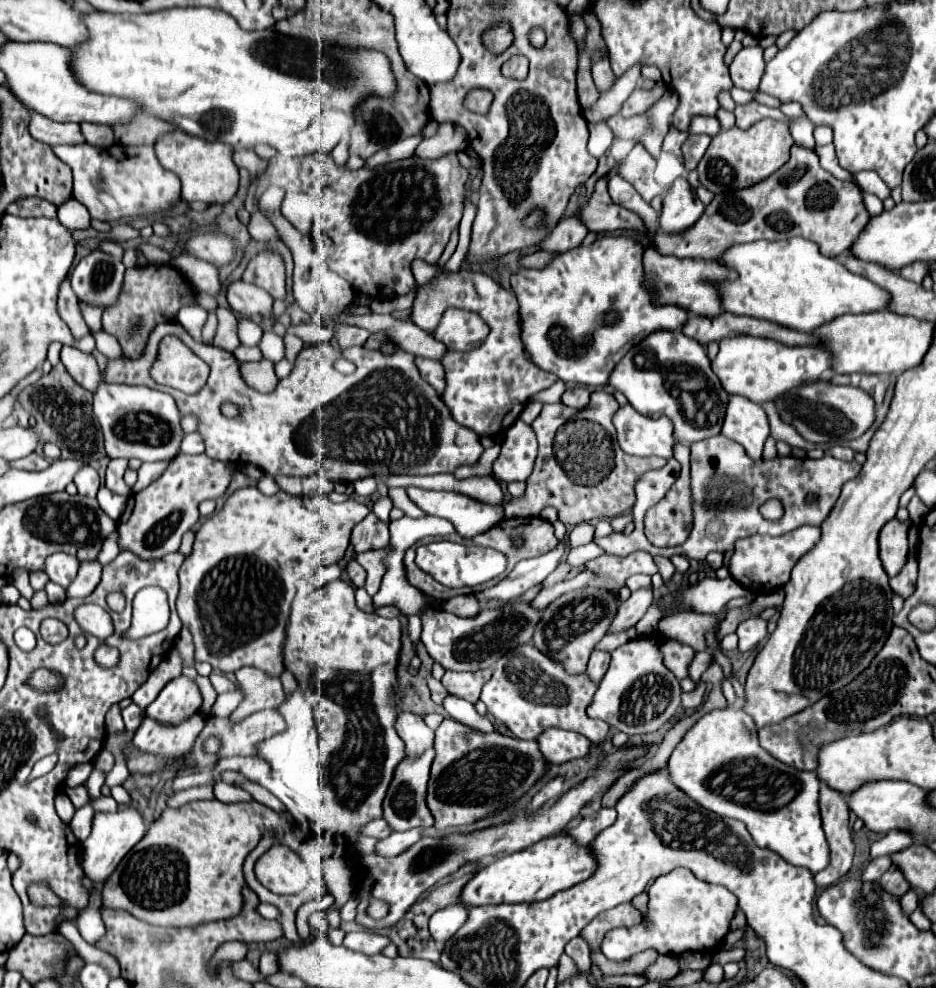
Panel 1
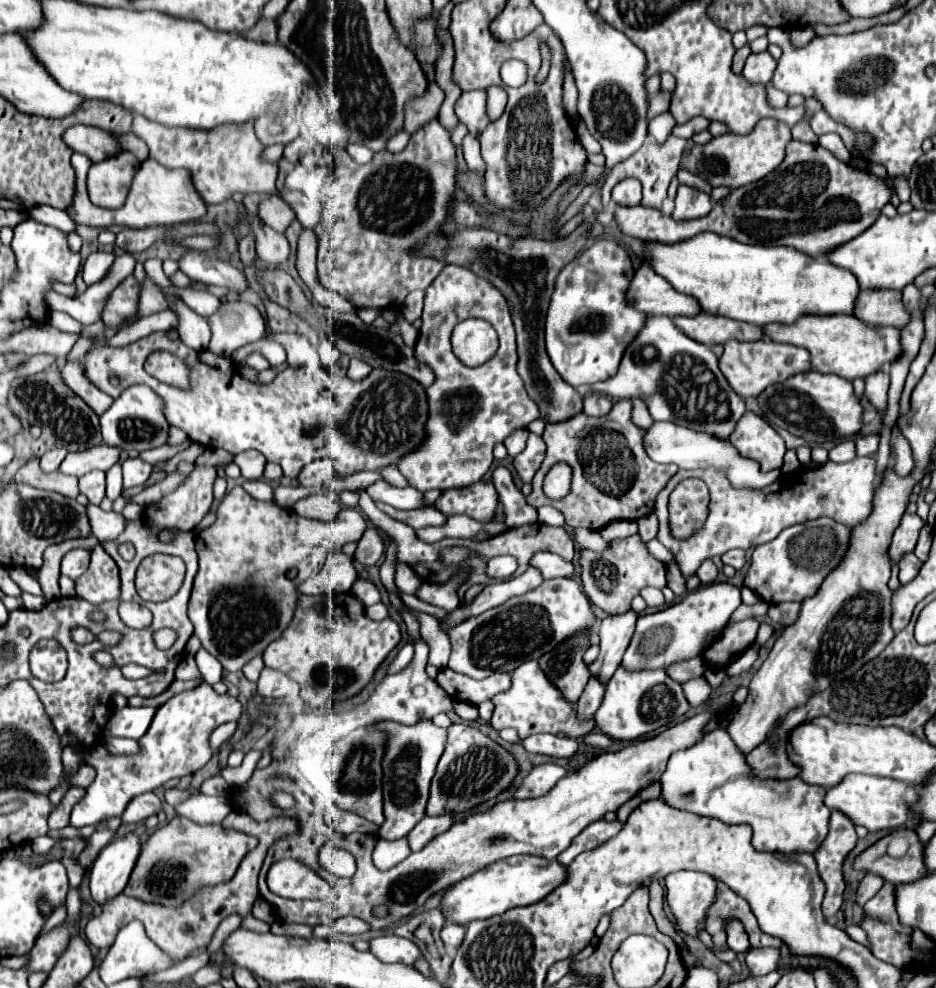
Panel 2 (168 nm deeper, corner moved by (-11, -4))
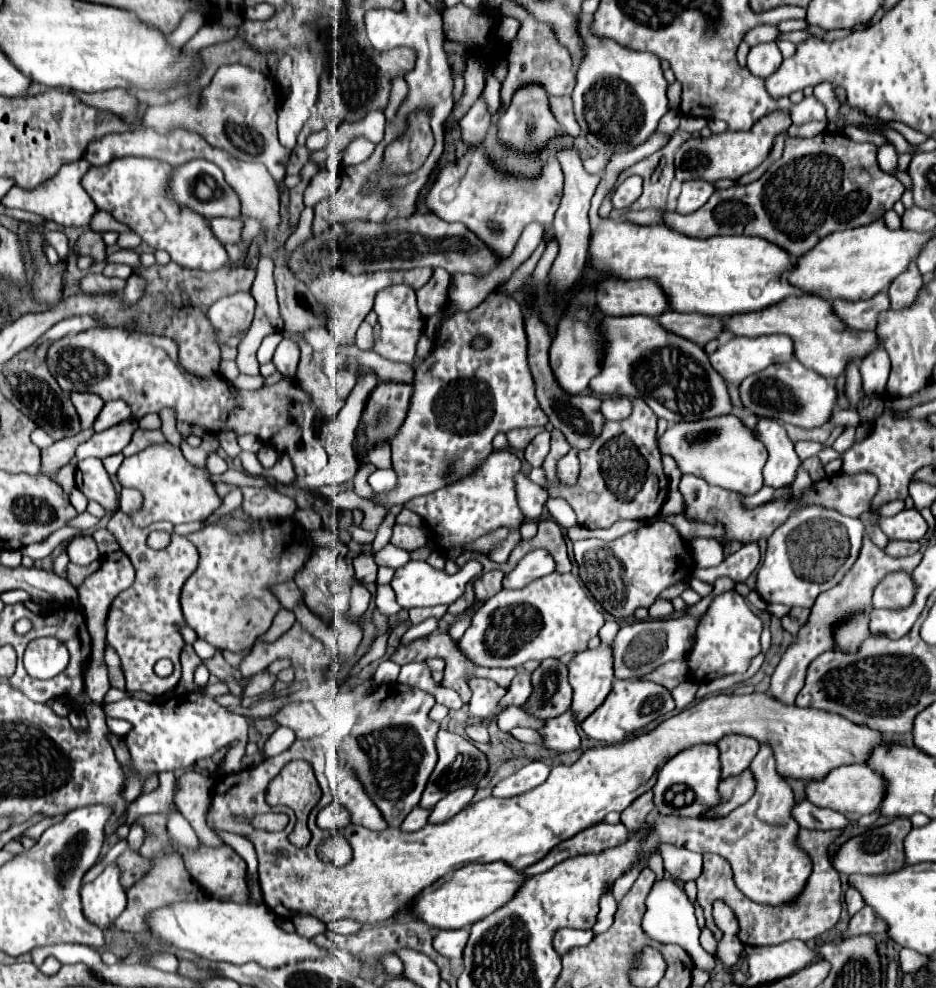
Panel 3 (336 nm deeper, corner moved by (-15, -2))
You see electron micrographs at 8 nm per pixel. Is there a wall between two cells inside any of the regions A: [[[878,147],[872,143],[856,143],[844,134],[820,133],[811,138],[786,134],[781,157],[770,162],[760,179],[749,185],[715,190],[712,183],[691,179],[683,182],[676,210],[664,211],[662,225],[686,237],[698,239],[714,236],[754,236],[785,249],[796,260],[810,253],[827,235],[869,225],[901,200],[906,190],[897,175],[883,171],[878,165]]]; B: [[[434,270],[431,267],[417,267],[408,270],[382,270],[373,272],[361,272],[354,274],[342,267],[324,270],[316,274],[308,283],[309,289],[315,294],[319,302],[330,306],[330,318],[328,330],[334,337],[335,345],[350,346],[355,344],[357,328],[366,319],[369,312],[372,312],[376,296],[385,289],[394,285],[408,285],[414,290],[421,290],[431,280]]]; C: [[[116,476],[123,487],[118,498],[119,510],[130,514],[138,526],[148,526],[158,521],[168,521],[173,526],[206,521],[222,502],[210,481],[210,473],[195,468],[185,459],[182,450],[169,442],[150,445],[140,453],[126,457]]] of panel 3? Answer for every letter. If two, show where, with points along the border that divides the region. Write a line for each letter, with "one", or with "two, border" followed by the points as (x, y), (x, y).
A: two, border (715, 190), (706, 202), (693, 212), (682, 214), (675, 211)
B: one
C: two, border (123, 487), (130, 486), (136, 488), (142, 494), (142, 505), (138, 510), (130, 514)

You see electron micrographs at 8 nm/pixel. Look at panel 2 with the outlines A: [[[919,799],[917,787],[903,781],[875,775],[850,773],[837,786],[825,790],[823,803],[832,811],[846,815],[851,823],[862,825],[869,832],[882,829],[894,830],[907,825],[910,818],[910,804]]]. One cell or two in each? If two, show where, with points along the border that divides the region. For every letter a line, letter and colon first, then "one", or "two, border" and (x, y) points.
A: one

